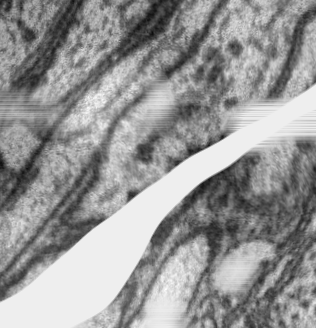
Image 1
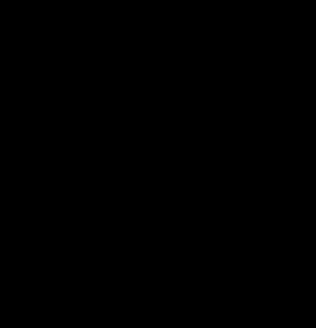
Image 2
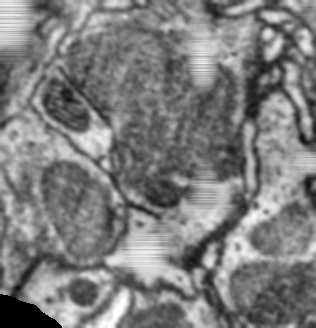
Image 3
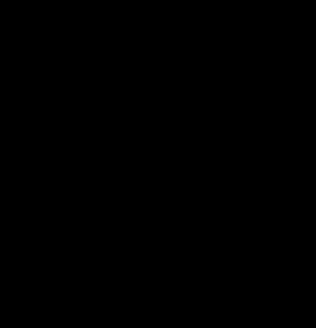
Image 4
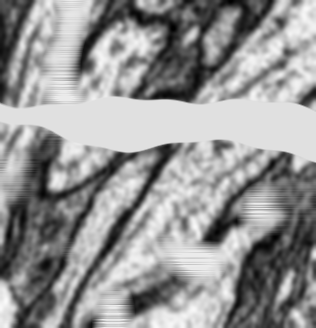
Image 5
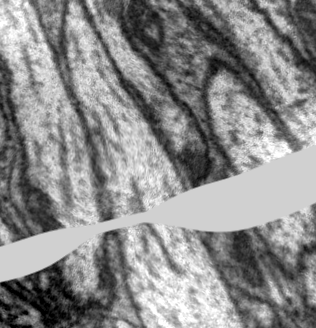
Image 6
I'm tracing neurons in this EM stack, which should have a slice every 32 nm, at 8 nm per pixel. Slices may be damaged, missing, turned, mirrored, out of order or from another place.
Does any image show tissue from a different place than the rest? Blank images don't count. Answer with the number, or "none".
3

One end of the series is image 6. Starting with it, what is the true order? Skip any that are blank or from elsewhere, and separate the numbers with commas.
6, 5, 1

